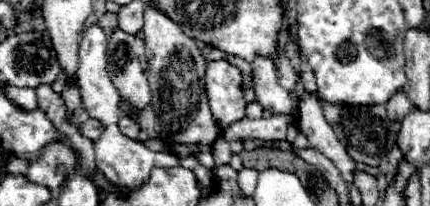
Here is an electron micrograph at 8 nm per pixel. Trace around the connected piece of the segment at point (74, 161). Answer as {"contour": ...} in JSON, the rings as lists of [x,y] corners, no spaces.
{"contour":[[[51,141],[31,163],[27,177],[33,183],[41,183],[49,189],[55,189],[79,169],[79,161],[79,153],[73,147],[65,145],[63,141]]]}

